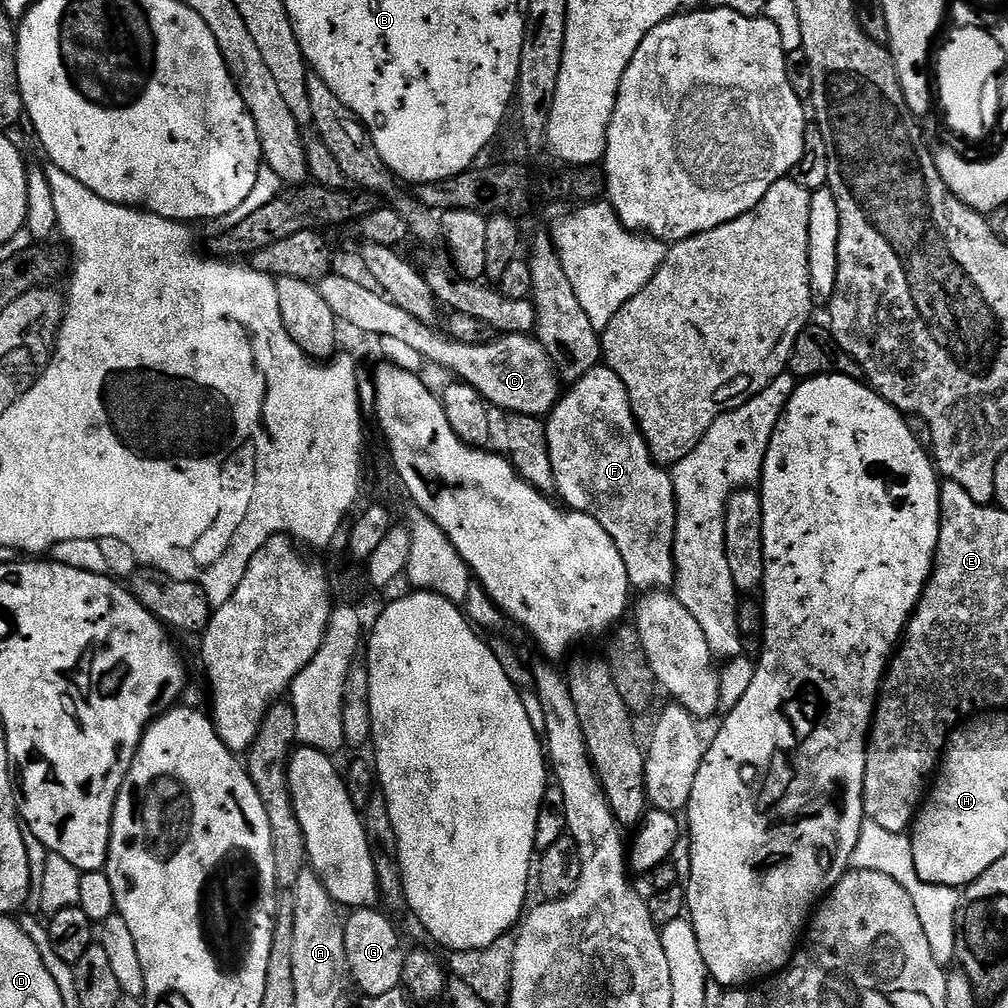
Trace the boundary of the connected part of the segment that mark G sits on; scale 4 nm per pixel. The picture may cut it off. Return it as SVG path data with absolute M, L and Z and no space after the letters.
M358 908L343 923L345 952L350 978L365 997L376 997L397 989L402 982L405 951L400 950L398 936L391 922L374 908Z

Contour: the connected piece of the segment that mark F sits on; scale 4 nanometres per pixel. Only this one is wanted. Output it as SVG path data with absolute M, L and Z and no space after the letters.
M597 366L585 373L556 401L556 407L552 409L546 420L544 439L546 441L550 477L552 476L553 482L556 483L557 494L565 500L563 503L573 512L581 512L590 518L594 518L598 522L598 526L602 526L602 530L606 530L606 534L616 543L616 550L620 553L620 563L626 576L628 572L629 578L640 587L640 590L651 589L655 585L652 583L656 580L656 560L652 557L652 535L655 534L656 527L660 524L660 496L671 497L673 495L672 486L669 481L669 473L648 455L648 447L635 426L635 421L632 418L632 407L628 404L628 395L618 376L611 372L607 366Z

